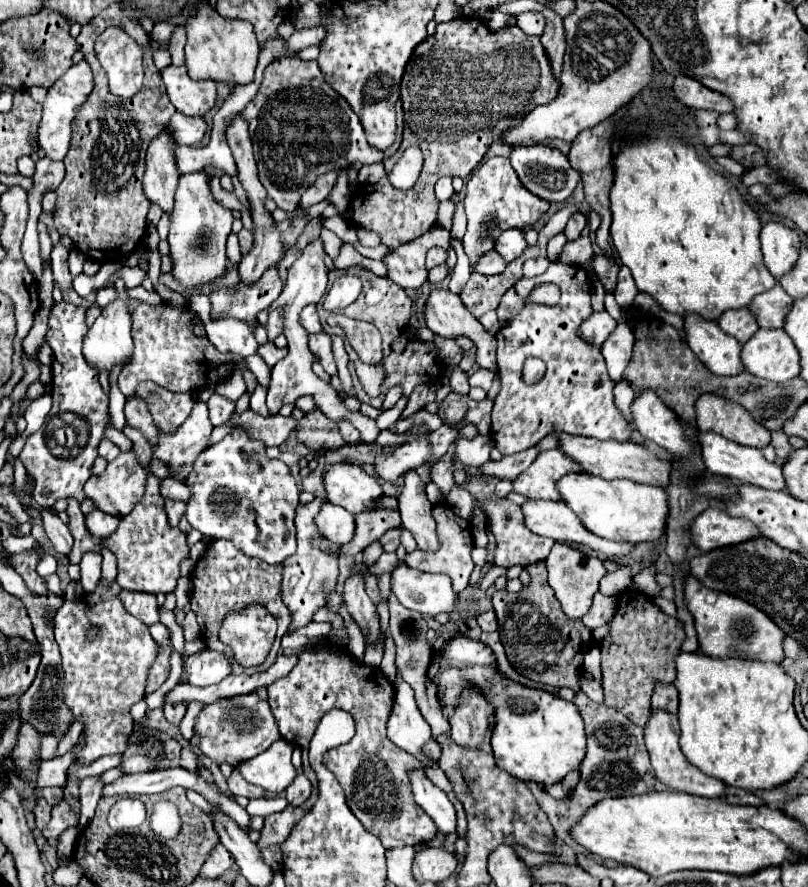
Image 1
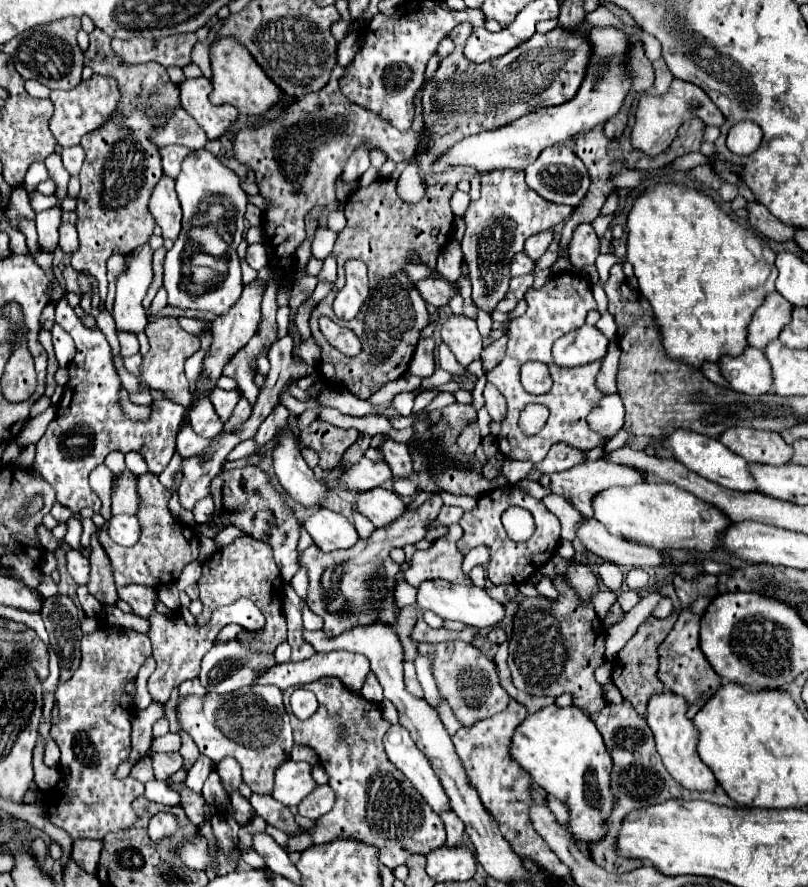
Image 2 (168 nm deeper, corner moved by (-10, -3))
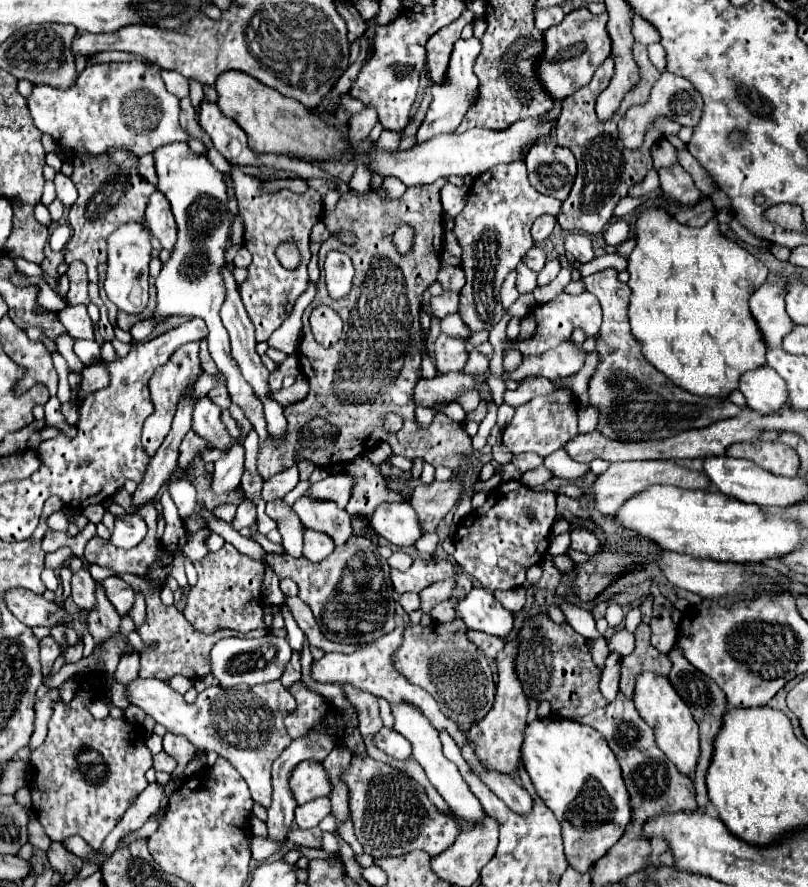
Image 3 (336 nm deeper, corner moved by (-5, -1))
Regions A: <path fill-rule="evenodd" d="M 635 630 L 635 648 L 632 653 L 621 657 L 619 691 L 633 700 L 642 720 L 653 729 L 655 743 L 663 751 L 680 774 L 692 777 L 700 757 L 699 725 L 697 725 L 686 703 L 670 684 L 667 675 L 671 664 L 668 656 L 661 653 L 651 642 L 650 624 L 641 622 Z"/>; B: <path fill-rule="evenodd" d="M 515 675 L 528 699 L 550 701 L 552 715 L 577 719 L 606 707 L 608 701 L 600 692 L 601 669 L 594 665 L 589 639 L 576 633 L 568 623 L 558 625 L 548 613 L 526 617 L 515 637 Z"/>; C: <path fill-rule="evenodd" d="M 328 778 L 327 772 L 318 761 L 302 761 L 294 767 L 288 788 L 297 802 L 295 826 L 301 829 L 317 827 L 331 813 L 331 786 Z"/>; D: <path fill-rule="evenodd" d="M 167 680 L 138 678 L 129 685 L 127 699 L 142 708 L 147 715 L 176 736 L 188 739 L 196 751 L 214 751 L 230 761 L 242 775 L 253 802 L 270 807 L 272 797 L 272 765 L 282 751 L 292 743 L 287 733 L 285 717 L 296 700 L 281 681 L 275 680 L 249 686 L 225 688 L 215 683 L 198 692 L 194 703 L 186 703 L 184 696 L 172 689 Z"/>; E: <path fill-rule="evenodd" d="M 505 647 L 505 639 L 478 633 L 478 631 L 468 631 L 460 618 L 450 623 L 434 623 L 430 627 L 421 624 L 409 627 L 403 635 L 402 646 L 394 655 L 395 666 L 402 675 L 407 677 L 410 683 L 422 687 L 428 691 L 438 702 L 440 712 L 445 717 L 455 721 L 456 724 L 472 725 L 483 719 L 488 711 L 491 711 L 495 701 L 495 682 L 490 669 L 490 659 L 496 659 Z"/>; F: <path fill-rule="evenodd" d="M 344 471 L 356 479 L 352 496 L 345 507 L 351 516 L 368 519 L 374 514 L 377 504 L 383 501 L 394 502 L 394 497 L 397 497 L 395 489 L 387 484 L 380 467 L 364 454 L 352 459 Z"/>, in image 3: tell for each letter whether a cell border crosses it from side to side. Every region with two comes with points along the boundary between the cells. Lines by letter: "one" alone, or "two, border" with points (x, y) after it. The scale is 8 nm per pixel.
A: two, border (666, 676), (653, 671), (642, 672), (636, 678), (633, 699)
B: one
C: two, border (328, 796), (318, 796), (308, 802), (297, 805)
D: one
E: two, border (467, 630), (465, 632), (467, 638), (489, 659)
F: one

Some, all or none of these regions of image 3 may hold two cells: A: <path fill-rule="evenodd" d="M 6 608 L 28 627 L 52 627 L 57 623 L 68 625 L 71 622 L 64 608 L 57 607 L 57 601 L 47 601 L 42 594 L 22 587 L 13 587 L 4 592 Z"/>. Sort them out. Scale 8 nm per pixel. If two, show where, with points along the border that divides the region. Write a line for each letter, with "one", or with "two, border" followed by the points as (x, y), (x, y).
A: one

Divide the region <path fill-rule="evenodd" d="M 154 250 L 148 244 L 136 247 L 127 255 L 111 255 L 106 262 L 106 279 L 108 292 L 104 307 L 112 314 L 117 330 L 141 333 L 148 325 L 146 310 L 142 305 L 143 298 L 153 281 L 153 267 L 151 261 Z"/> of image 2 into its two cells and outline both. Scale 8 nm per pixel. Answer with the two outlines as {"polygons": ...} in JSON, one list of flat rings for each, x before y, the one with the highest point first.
{"polygons":[[[144,244,124,255,125,271,115,280,112,316,117,330,137,334,148,325,142,301,153,281,153,251]],[[120,254,111,255,106,262,106,279,108,282,108,292,104,307,109,313,113,313,114,295,115,295,115,280,125,271,125,256]]]}

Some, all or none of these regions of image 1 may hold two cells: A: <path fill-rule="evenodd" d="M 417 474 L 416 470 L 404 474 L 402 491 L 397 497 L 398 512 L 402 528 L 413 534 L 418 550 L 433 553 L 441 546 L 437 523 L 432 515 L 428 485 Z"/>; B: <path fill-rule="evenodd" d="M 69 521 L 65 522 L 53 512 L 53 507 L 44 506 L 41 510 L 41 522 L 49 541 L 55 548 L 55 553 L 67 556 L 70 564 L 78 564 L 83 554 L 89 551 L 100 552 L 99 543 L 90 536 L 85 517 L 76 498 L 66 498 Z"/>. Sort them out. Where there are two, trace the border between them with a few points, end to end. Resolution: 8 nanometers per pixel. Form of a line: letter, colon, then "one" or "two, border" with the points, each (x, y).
A: one
B: two, border (66, 524), (72, 538), (72, 546), (67, 555)

